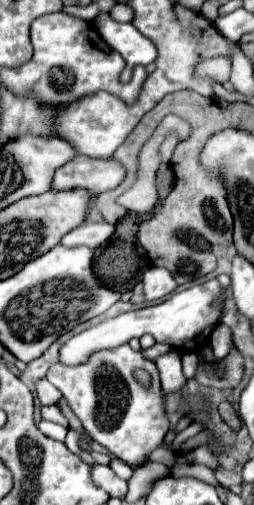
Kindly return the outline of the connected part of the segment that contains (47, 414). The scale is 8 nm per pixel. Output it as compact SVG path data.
M44 406L42 408L42 418L44 420L50 420L50 422L56 422L56 424L62 424L62 426L68 426L68 420L64 418L64 414L60 412L60 406Z

